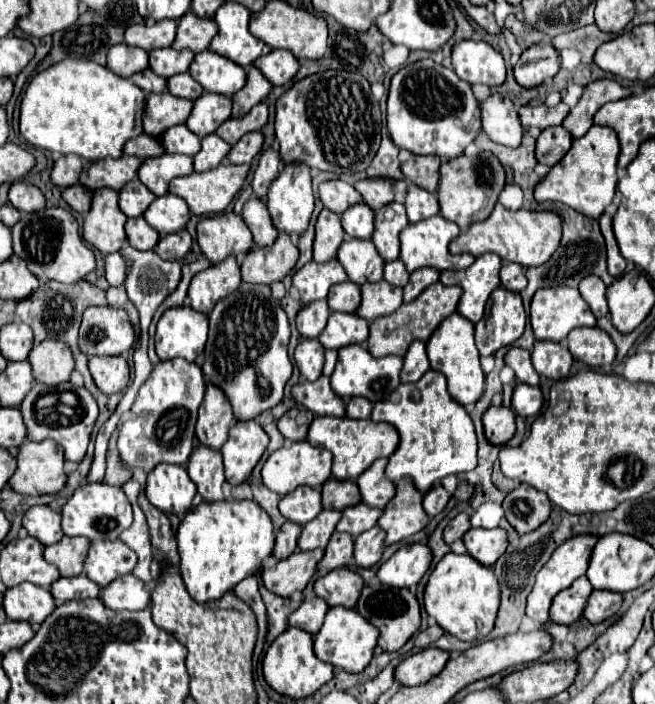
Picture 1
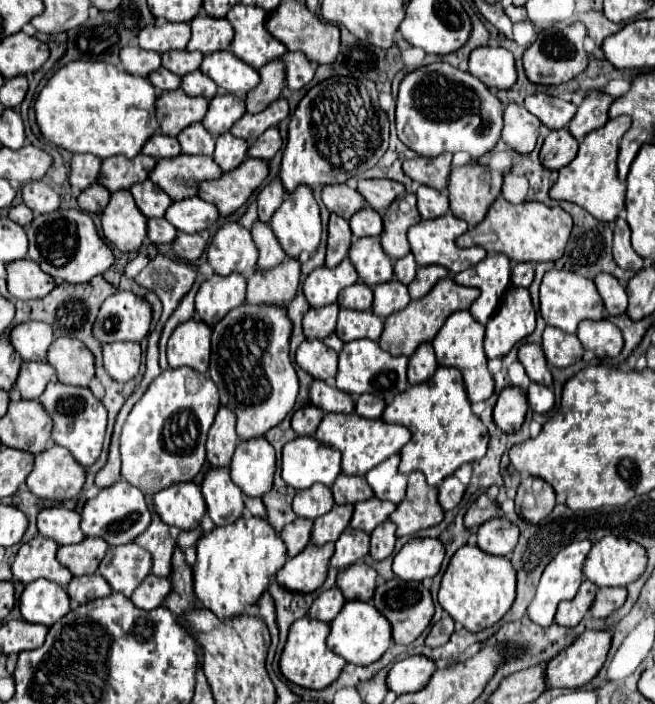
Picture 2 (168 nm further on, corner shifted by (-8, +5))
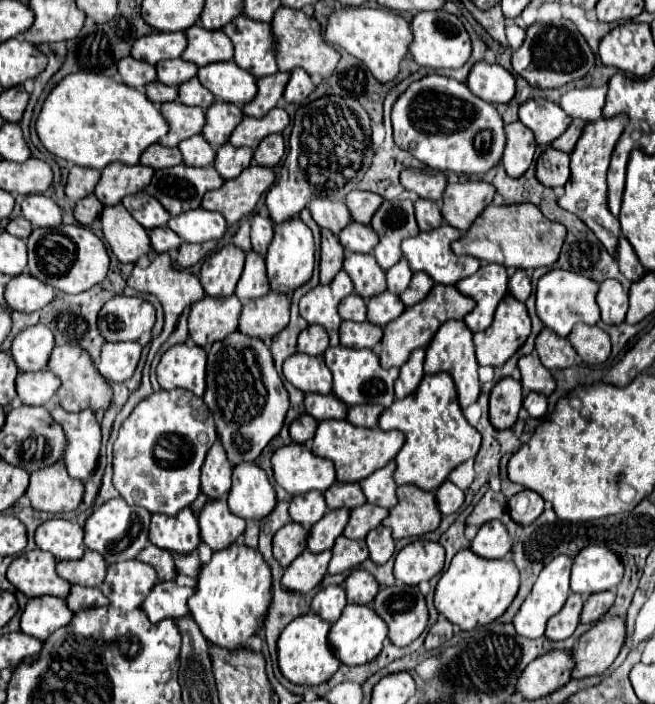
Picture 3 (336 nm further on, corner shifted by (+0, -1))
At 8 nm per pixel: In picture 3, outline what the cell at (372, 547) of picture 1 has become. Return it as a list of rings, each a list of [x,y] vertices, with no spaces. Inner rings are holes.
[[[379,525],[367,535],[367,547],[369,547],[369,559],[377,565],[383,565],[395,551],[395,541],[391,537],[391,529]]]

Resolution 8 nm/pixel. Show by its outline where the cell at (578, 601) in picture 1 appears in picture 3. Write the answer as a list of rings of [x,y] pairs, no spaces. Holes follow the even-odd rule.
[[[571,593],[567,603],[563,605],[563,609],[555,617],[549,619],[545,635],[551,641],[561,641],[561,639],[571,637],[577,623],[579,623],[581,609],[583,609],[583,597],[579,597],[579,593]]]

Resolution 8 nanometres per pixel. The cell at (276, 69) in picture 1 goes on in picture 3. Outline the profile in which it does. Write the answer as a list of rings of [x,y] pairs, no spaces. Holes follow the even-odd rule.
[[[291,69],[291,79],[285,87],[285,101],[289,103],[301,103],[311,91],[315,89],[315,85],[311,83],[307,71],[303,69]]]

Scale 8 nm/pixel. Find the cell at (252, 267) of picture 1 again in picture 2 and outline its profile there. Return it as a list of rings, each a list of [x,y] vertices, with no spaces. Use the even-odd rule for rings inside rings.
[[[285,259],[267,273],[253,273],[247,281],[247,303],[287,307],[297,295],[299,269],[301,263],[297,263],[297,259]]]

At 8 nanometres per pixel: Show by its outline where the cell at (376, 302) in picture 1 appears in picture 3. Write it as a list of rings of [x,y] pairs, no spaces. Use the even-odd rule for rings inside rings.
[[[383,291],[367,301],[367,319],[379,327],[385,327],[393,319],[397,319],[403,313],[405,305],[399,299],[399,295],[391,291]]]

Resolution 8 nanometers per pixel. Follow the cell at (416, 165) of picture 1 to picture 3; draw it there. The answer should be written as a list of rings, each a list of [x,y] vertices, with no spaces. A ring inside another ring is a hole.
[[[403,169],[401,171],[401,185],[407,191],[415,191],[423,199],[439,201],[443,197],[447,179],[443,171],[433,169]]]

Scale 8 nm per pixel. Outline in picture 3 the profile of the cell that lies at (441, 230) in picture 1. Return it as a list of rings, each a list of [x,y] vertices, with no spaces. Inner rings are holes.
[[[441,225],[441,227],[437,227],[437,229],[421,231],[419,235],[405,239],[405,241],[401,243],[401,251],[403,251],[405,259],[409,261],[411,271],[423,271],[423,273],[431,275],[435,283],[455,285],[457,281],[461,281],[463,277],[475,273],[475,271],[481,267],[481,261],[479,261],[479,259],[469,257],[469,255],[457,257],[457,255],[451,251],[451,243],[457,241],[459,237],[461,237],[461,233],[459,233],[455,227],[451,227],[451,225]]]

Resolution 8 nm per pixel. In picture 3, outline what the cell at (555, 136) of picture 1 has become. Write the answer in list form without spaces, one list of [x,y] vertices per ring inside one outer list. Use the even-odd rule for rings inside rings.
[[[547,147],[537,159],[537,179],[547,187],[563,187],[569,179],[569,155]]]

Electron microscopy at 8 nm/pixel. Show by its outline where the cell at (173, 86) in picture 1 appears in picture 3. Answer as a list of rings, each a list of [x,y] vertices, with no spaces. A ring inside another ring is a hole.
[[[197,77],[189,79],[187,83],[179,85],[179,97],[177,97],[183,105],[197,105],[201,109],[211,107],[211,103],[215,101],[215,97],[211,95],[211,91],[207,91]]]

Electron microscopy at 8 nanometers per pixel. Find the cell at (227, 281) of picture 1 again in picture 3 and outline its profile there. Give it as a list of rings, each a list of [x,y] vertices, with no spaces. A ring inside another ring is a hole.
[[[205,295],[189,309],[189,335],[197,345],[207,347],[211,345],[211,341],[219,341],[227,333],[237,329],[239,313],[241,301],[235,295],[229,297]]]

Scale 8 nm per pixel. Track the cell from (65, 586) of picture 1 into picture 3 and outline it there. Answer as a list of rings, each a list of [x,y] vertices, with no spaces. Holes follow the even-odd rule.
[[[73,585],[69,595],[67,595],[67,607],[77,613],[81,609],[89,609],[89,607],[97,607],[97,605],[107,605],[107,597],[101,593],[101,589],[97,587],[79,587]]]

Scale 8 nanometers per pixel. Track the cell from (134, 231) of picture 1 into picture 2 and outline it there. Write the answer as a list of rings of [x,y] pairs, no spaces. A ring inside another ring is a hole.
[[[163,217],[161,219],[149,219],[149,227],[147,229],[149,229],[147,237],[155,245],[169,245],[177,237],[177,229]]]

